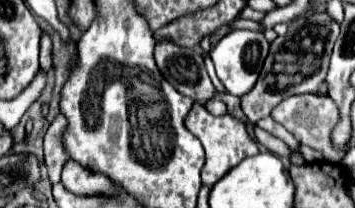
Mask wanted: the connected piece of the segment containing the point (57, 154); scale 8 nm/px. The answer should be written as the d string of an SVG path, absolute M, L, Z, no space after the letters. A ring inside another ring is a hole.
M59 114L47 134L45 134L45 164L49 170L49 180L55 184L61 180L61 170L69 160L69 152L63 144L63 134L67 130L67 118L63 114Z

